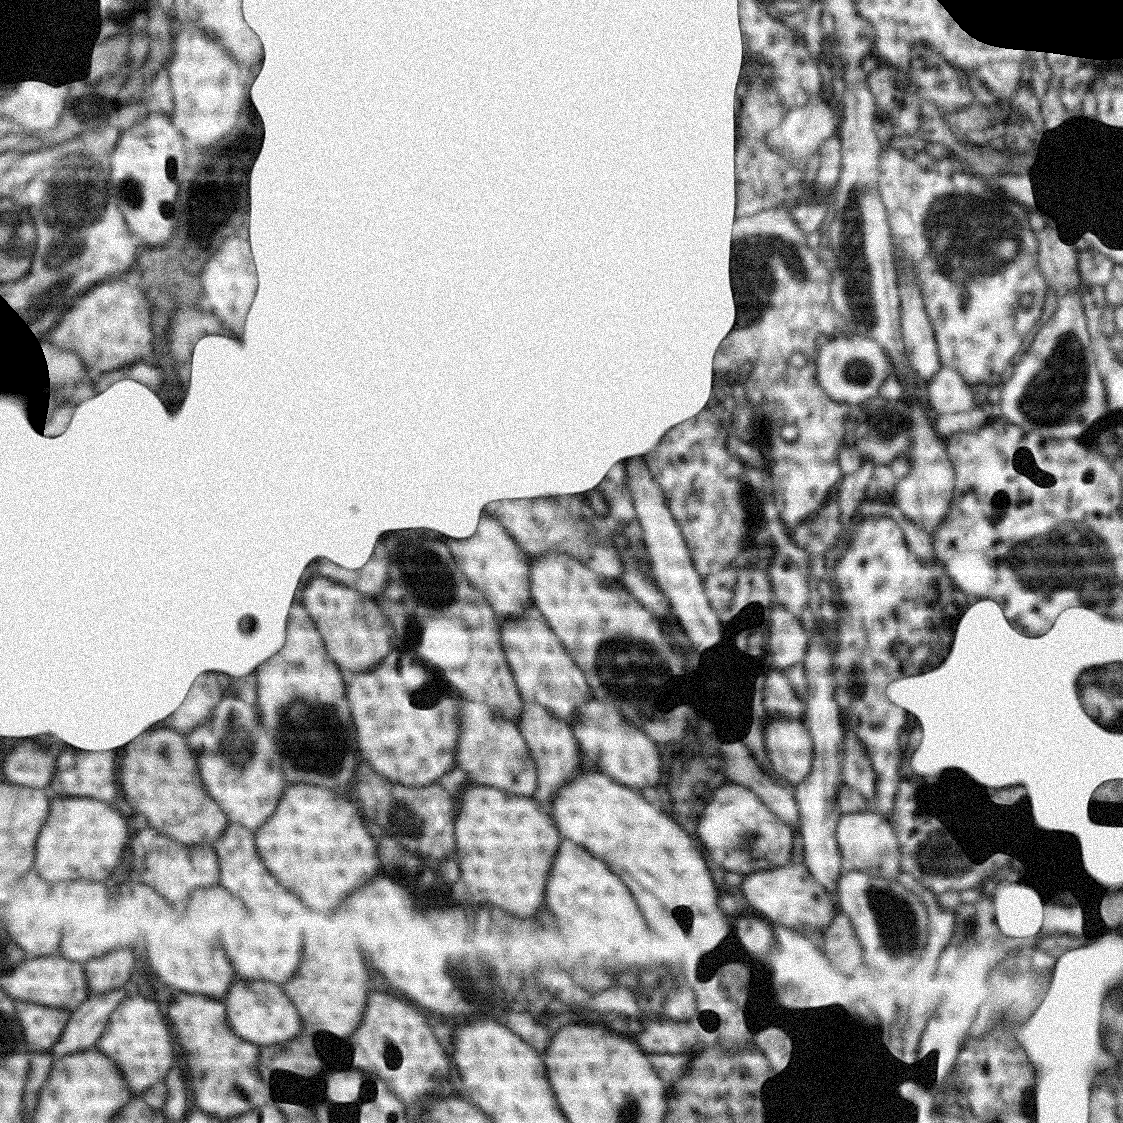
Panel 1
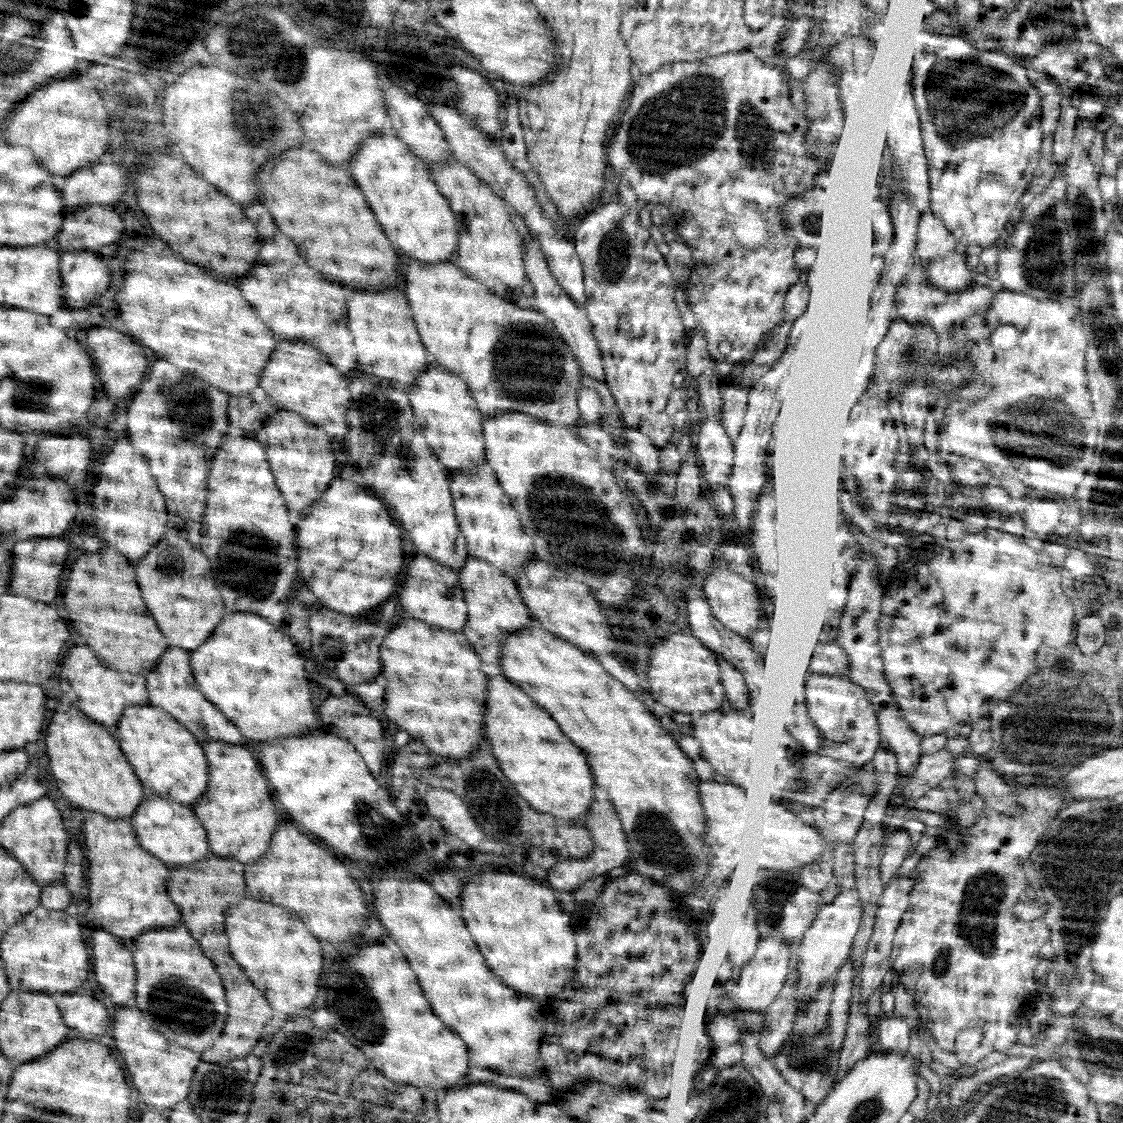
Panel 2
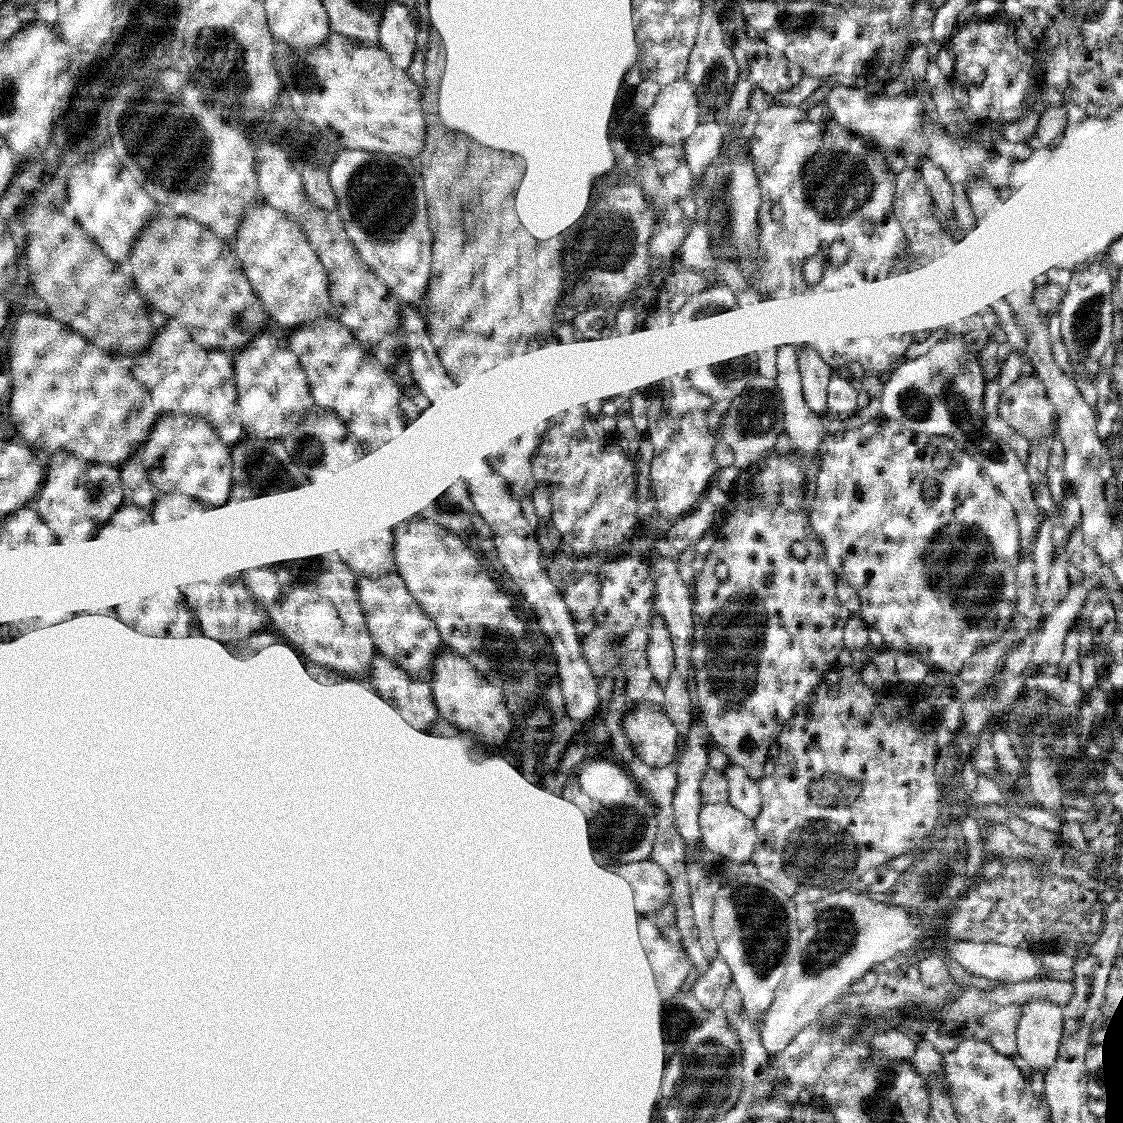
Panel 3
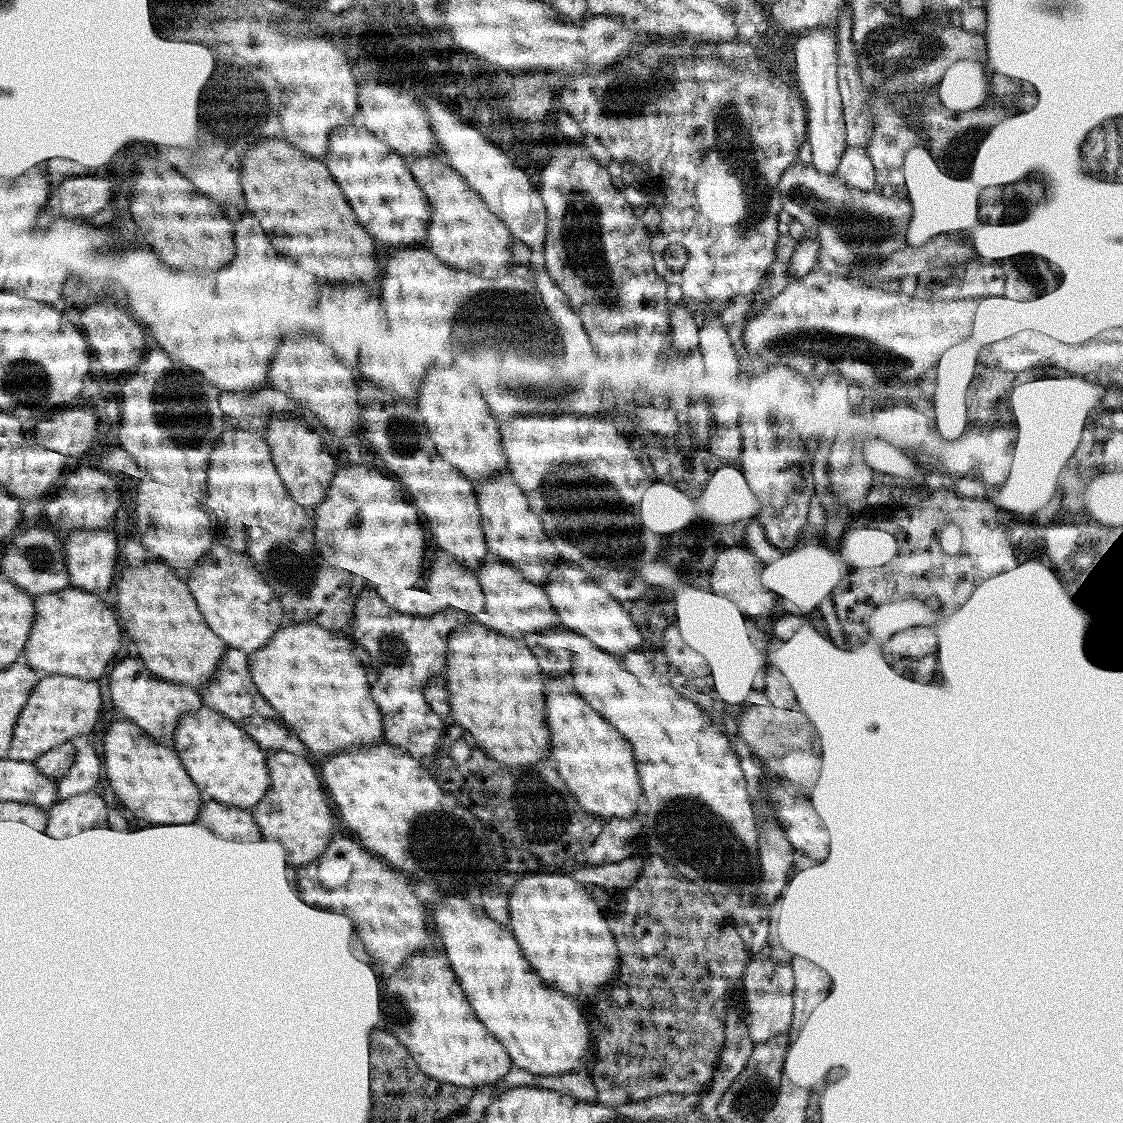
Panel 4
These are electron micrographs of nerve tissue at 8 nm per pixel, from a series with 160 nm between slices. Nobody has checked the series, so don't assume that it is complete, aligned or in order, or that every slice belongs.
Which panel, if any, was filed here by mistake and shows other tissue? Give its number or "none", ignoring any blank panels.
none

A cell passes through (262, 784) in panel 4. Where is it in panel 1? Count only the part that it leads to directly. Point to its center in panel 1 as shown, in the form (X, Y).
(261, 937)

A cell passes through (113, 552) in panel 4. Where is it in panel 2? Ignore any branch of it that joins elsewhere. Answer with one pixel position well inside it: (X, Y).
(38, 564)

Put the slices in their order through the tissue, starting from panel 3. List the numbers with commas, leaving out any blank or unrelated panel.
3, 1, 2, 4

